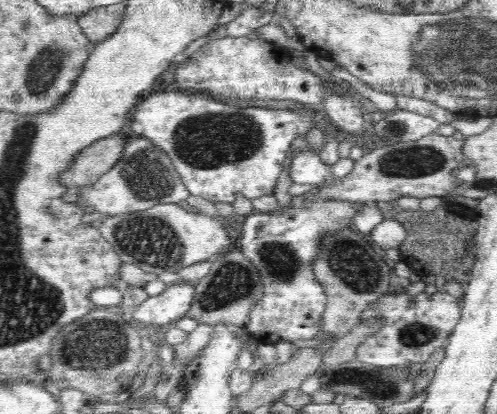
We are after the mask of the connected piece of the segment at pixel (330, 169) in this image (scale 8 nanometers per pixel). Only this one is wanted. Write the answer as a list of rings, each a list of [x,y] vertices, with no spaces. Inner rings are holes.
[[[307,145],[298,149],[291,155],[292,163],[288,169],[288,175],[293,183],[300,185],[320,186],[326,177],[341,178],[348,175],[353,168],[354,160],[348,158],[339,158],[339,160],[330,166],[324,164],[320,154],[315,153]]]

